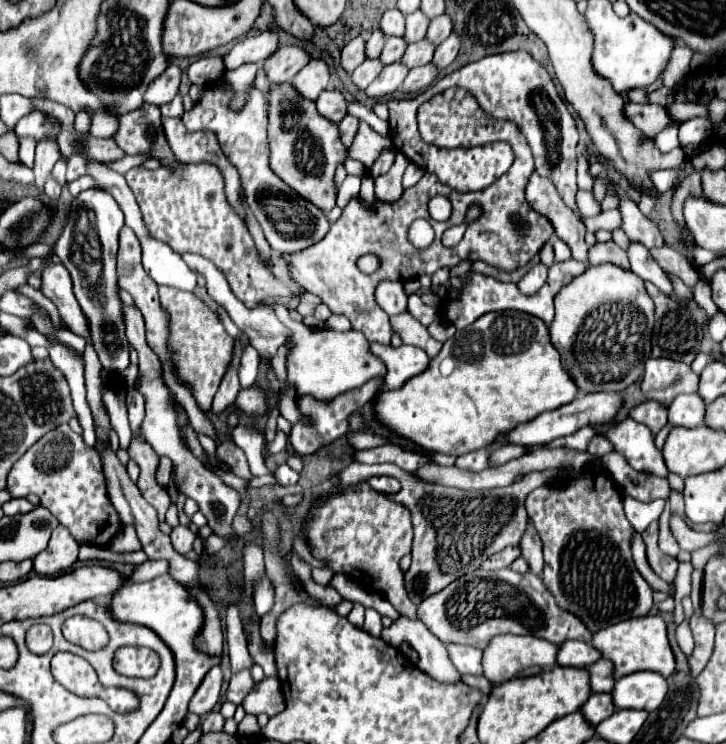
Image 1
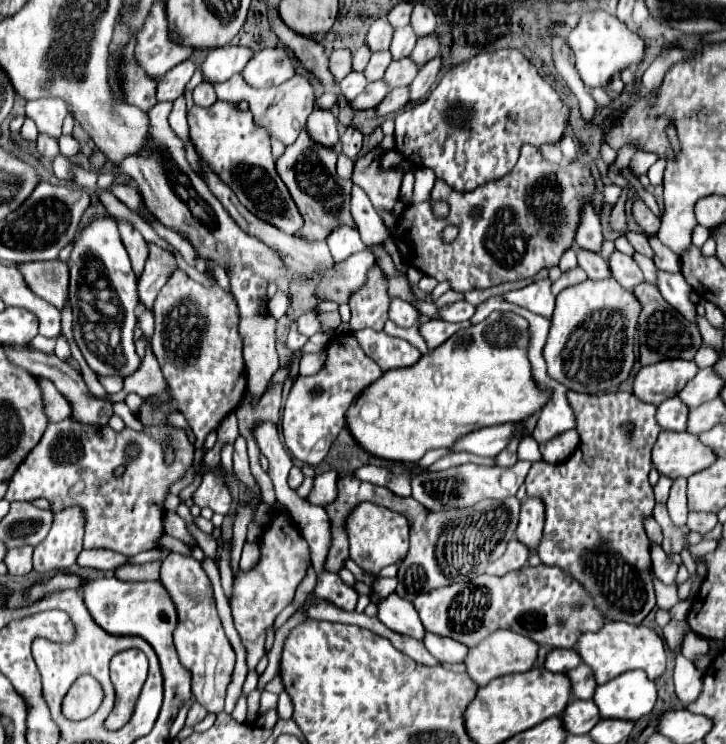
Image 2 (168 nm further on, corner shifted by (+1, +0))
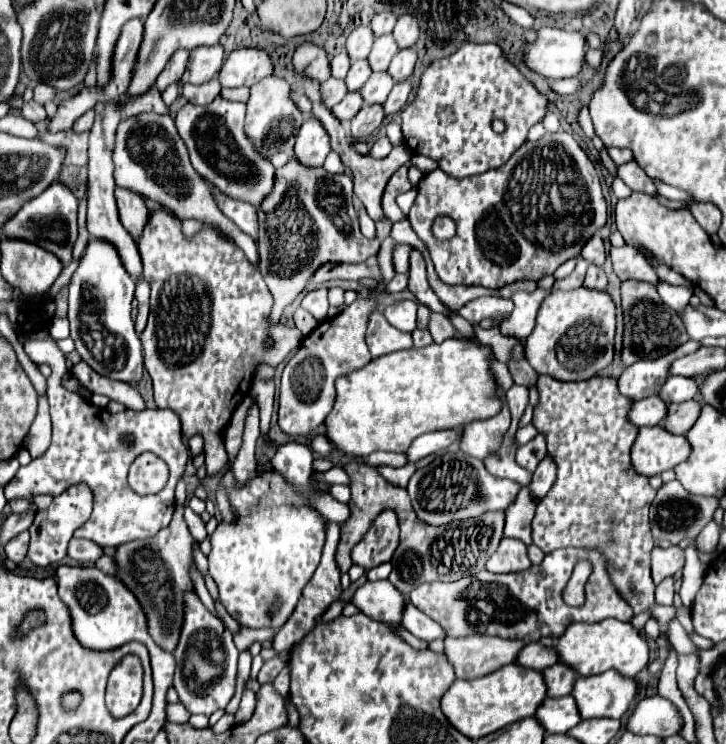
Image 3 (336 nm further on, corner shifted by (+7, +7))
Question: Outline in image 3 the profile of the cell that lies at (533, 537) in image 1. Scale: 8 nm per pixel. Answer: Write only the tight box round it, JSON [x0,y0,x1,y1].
[529,454,557,500]

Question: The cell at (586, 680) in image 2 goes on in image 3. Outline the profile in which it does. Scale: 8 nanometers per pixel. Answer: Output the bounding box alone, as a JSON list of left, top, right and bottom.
[543,662,575,698]

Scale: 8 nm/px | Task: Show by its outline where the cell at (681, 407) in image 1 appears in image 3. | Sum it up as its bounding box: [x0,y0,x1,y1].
[629,396,667,428]

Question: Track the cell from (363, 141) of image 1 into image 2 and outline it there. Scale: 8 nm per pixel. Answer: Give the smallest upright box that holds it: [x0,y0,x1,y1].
[353,145,403,211]

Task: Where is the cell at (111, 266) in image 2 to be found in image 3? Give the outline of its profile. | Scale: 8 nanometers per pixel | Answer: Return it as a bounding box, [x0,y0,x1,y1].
[69,240,143,384]

